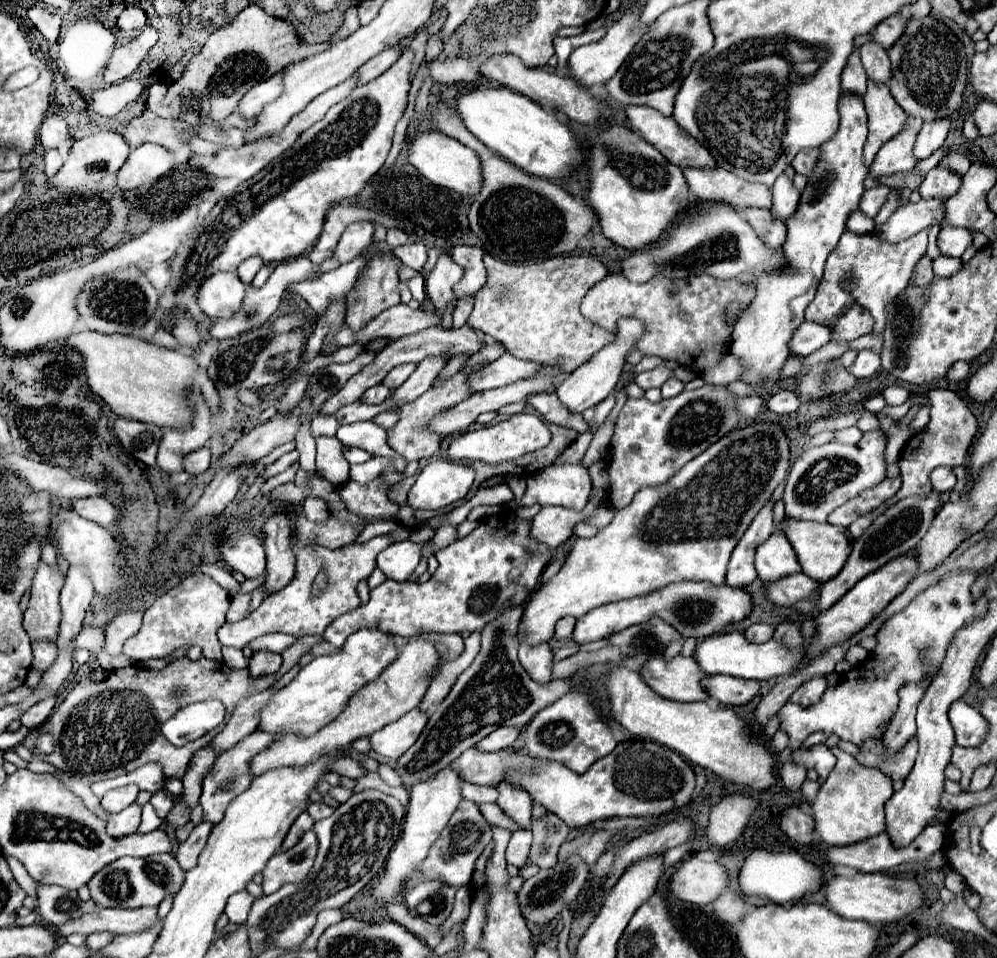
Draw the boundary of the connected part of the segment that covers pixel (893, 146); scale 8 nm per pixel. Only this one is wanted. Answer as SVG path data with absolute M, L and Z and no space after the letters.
M910 119L910 127L898 135L898 139L892 139L882 147L876 155L876 159L870 165L870 177L880 179L884 175L894 175L894 173L906 173L912 171L916 165L916 159L912 155L914 139L922 127L922 121Z

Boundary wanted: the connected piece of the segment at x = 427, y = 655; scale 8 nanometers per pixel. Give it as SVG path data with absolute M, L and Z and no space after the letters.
M422 635L410 637L408 645L402 647L394 665L386 667L386 671L382 671L380 679L376 679L370 687L366 687L366 691L362 691L362 695L358 695L358 699L354 699L354 703L350 703L350 707L346 707L346 711L342 711L342 715L338 715L338 719L334 719L334 723L328 723L326 727L322 727L320 731L316 731L310 737L300 737L294 733L282 735L272 747L268 747L266 751L258 753L252 759L252 763L250 763L252 775L258 777L258 775L266 773L268 769L278 769L278 767L286 767L286 765L306 765L306 763L318 759L320 755L326 755L344 745L350 745L352 741L356 741L360 737L370 737L374 731L400 719L402 715L406 715L408 711L412 711L414 707L420 705L420 701L428 689L430 675L438 667L438 661L440 661L440 655L430 641L426 641Z

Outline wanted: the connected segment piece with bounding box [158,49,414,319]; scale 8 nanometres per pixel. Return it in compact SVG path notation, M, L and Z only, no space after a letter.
M404 49L402 57L386 73L382 73L378 79L366 85L356 87L344 101L330 107L322 121L306 129L298 137L298 141L288 151L284 151L284 155L274 159L252 179L238 185L238 189L232 195L222 197L216 203L216 207L210 211L210 215L202 221L198 231L188 241L186 249L180 255L176 255L172 261L172 279L168 287L164 289L164 297L158 309L160 319L168 315L170 309L174 307L188 307L190 303L194 303L194 293L196 293L198 283L202 283L202 279L218 271L234 273L236 267L252 255L260 255L266 263L280 263L280 261L302 255L306 247L316 243L322 231L326 211L332 205L340 203L342 199L350 199L356 193L360 193L364 183L384 165L388 151L392 147L394 127L406 109L412 59L414 59L414 51Z

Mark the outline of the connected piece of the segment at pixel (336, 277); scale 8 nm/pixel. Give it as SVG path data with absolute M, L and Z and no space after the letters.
M354 257L352 261L340 265L338 269L324 273L322 279L292 283L292 285L286 287L286 291L296 293L302 299L306 299L308 305L320 317L328 309L330 299L334 299L334 297L346 297L346 293L350 291L350 287L354 287L354 283L358 279L358 271L362 269L362 263L364 263L364 259Z

